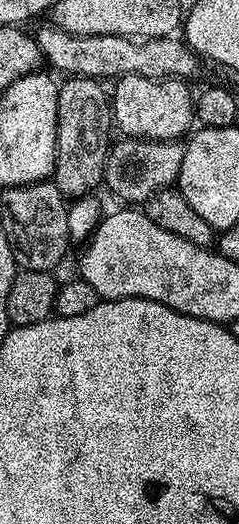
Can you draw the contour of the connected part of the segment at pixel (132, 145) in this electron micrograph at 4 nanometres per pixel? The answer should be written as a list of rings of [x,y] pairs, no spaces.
[[[126,137],[118,140],[111,144],[110,154],[106,157],[104,185],[122,200],[119,202],[145,203],[177,182],[180,175],[180,163],[185,153],[181,140],[145,141],[142,137]]]

